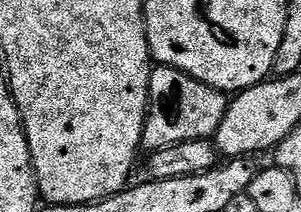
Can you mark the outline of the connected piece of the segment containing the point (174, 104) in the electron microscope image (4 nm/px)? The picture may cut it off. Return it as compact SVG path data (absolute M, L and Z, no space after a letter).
M153 67L148 95L148 121L144 124L143 147L148 150L171 148L191 140L215 137L228 109L229 97L217 88L198 82L176 68Z

